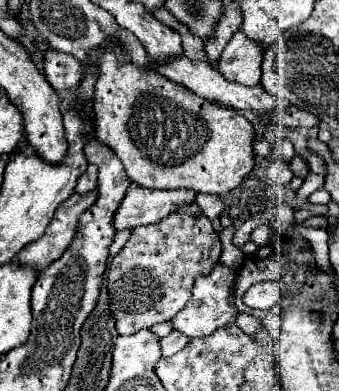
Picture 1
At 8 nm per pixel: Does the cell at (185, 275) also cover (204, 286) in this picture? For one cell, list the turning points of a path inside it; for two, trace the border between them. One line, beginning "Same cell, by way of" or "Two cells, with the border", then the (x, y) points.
Two cells, with the border (170, 322), (191, 298), (195, 281), (199, 277), (206, 276), (207, 273), (212, 272), (215, 265), (219, 262)

